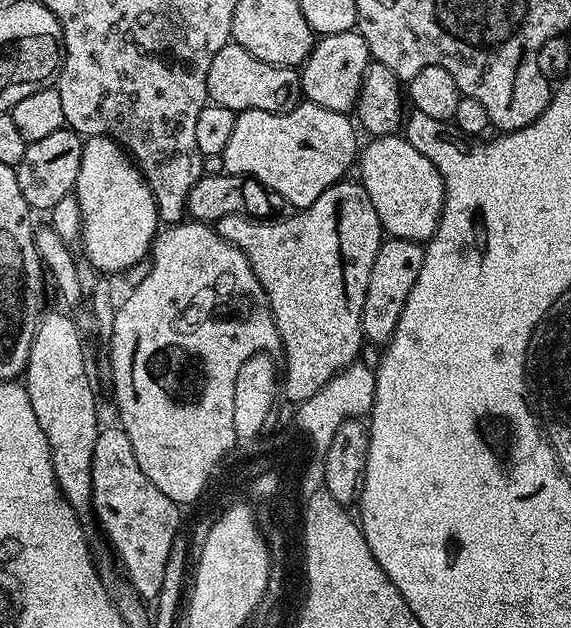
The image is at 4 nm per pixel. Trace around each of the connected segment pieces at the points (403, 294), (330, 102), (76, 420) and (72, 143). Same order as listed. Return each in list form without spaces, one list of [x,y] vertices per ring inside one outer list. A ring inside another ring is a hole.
[[[395,238],[385,239],[381,243],[378,254],[374,258],[374,266],[370,270],[370,286],[366,286],[366,302],[362,314],[364,339],[369,345],[372,343],[383,346],[394,334],[398,326],[398,318],[402,314],[402,306],[406,306],[406,298],[410,298],[410,290],[414,290],[414,282],[418,282],[423,257],[423,243]]]
[[[353,30],[342,34],[321,36],[312,47],[312,52],[304,59],[300,74],[300,91],[309,104],[317,104],[326,110],[351,113],[362,90],[362,78],[366,74],[370,57],[366,42],[359,32]]]
[[[48,310],[41,315],[22,383],[28,389],[30,406],[34,406],[34,418],[46,434],[54,478],[66,502],[78,514],[88,514],[92,512],[92,455],[101,425],[96,424],[96,392],[88,377],[80,332],[70,317],[63,316],[68,314],[60,312]]]
[[[67,126],[54,130],[54,134],[38,138],[38,142],[25,147],[22,162],[15,165],[15,170],[18,186],[22,189],[22,198],[26,198],[29,209],[47,213],[58,206],[62,198],[73,195],[83,149],[84,140],[80,133],[73,132]]]

